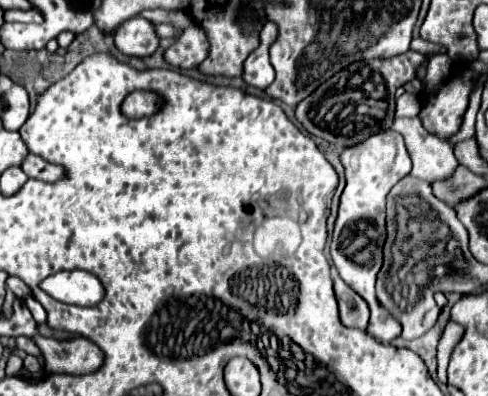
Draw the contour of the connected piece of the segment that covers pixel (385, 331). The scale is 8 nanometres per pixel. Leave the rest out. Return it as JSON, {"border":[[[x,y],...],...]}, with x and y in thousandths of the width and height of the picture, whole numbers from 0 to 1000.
{"border":[[[791,326],[754,346],[734,366],[709,371],[697,386],[697,407],[709,437],[709,477],[701,482],[697,497],[693,553],[676,614],[676,644],[705,715],[721,725],[758,775],[758,816],[750,836],[762,851],[799,866],[820,846],[824,831],[820,816],[770,755],[766,715],[770,715],[770,689],[779,684],[783,669],[783,619],[791,609],[791,563],[787,563],[791,492],[816,457],[840,437],[842,402],[824,341],[803,326]]]}

